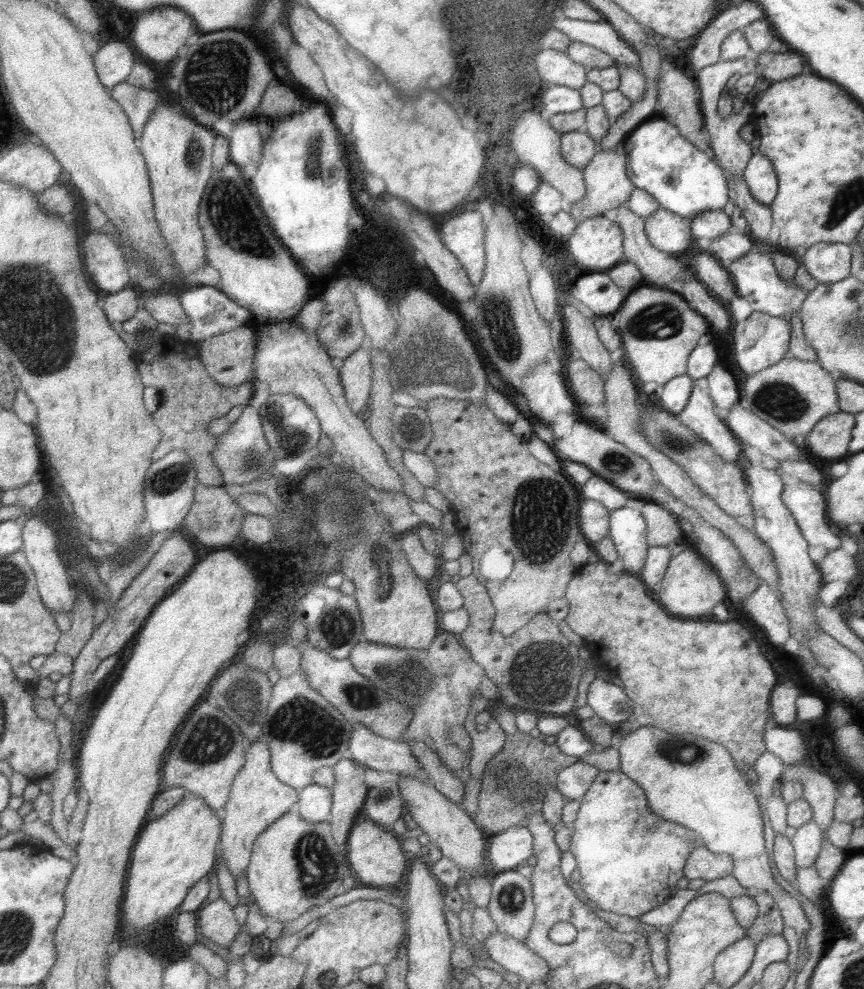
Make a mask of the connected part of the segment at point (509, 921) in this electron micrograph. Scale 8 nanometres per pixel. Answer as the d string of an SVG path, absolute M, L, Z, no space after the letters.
M515 870L499 872L491 880L491 900L485 908L497 932L523 942L525 936L529 936L535 916L533 886L529 878Z

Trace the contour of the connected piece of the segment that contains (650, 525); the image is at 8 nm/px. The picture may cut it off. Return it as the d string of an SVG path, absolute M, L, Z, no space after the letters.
M645 500L645 506L641 510L641 516L647 522L647 546L665 546L669 542L681 540L681 526L673 512L659 506L653 500Z

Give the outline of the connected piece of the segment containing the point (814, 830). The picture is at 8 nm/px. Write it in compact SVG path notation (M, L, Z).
M813 820L803 824L791 838L791 846L795 852L795 866L805 868L805 870L813 868L813 864L821 852L821 842L823 842L821 828Z

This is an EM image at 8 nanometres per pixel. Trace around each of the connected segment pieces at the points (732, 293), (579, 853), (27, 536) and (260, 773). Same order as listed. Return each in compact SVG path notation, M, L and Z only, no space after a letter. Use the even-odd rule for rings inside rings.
M699 252L691 264L697 274L695 278L707 286L709 294L715 300L719 300L725 308L729 308L729 302L737 296L737 290L731 274L719 264L719 260L709 252Z
M621 770L597 774L593 784L581 798L581 806L577 810L575 822L571 824L571 830L573 834L569 842L569 852L573 854L577 870L581 874L577 892L597 904L601 912L629 918L637 918L661 906L677 890L677 880L683 878L685 860L693 852L693 844L699 840L699 836L691 828L655 816L645 800L643 788L639 788Z
M27 516L25 520L21 520L21 528L23 528L23 552L27 556L29 566L33 568L33 574L37 578L37 592L41 602L45 604L45 608L55 616L57 612L71 612L75 608L75 592L73 592L73 578L67 570L67 564L63 562L61 554L59 554L59 542L57 542L57 534L55 528L47 526L45 522L41 522L35 516Z
M255 740L249 744L245 754L245 764L239 770L239 774L233 780L231 794L227 806L221 810L221 858L225 860L225 868L237 880L237 876L247 876L247 866L251 858L251 848L257 836L261 836L263 830L267 830L277 818L285 816L291 808L295 808L299 802L299 792L281 780L271 772L271 756L269 746L261 740Z

